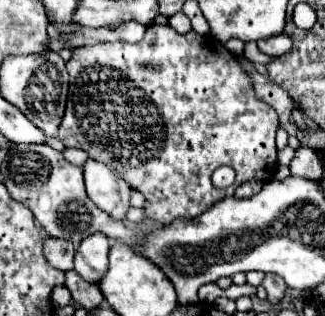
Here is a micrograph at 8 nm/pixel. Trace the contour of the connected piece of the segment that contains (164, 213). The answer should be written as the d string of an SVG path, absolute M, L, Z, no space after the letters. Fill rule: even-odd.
M149 25L145 37L133 45L131 43L97 43L97 45L77 47L73 51L73 57L67 61L67 71L69 71L69 99L67 99L67 111L65 111L63 123L59 127L59 139L65 143L65 147L77 147L77 149L87 151L91 159L105 163L109 169L119 173L133 189L141 191L143 197L147 199L145 211L149 219L165 227L171 225L175 219L193 219L193 217L199 217L209 207L213 207L215 203L223 201L225 197L231 197L241 183L253 181L253 179L267 183L273 179L275 169L277 169L277 147L275 147L275 131L279 127L277 113L271 105L267 105L265 101L257 97L251 75L243 71L237 57L229 53L223 47L223 43L219 43L215 37L199 35L195 31L181 35L171 25ZM221 165L229 165L237 171L237 181L227 189L215 189L211 185L211 173Z

